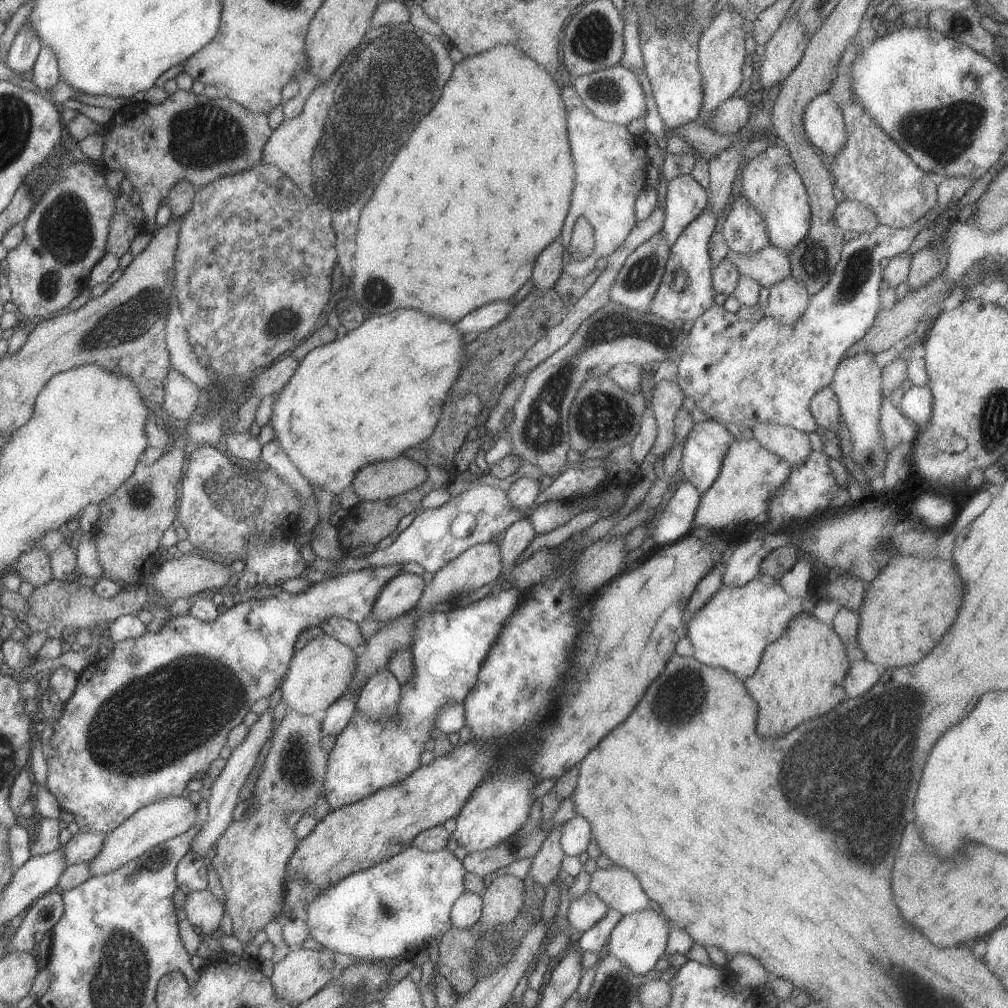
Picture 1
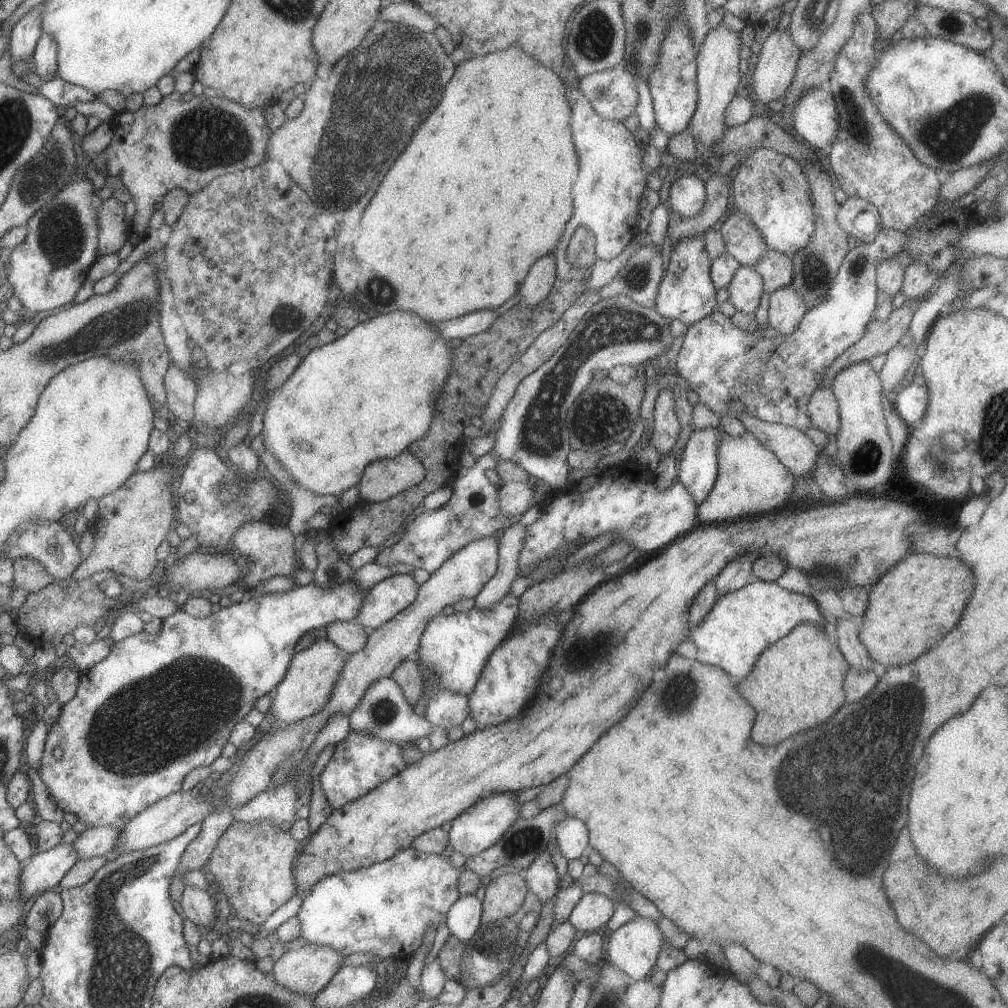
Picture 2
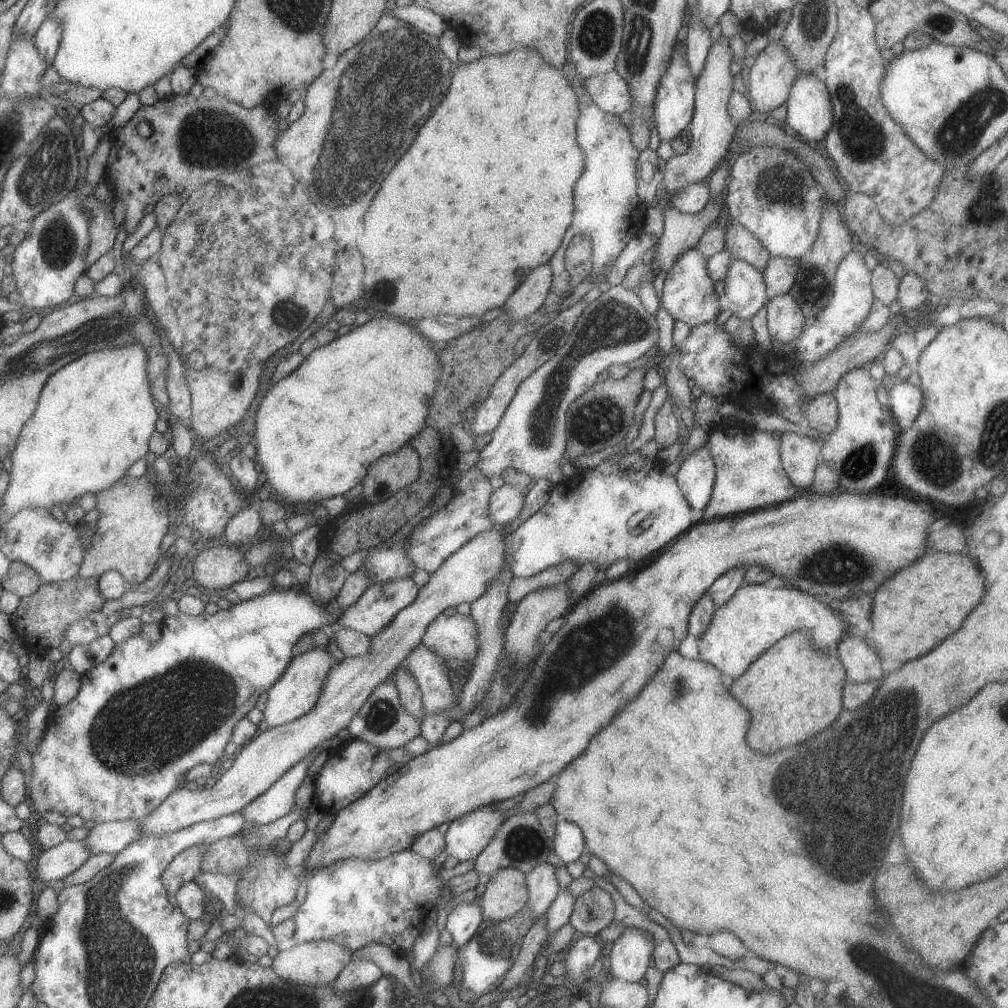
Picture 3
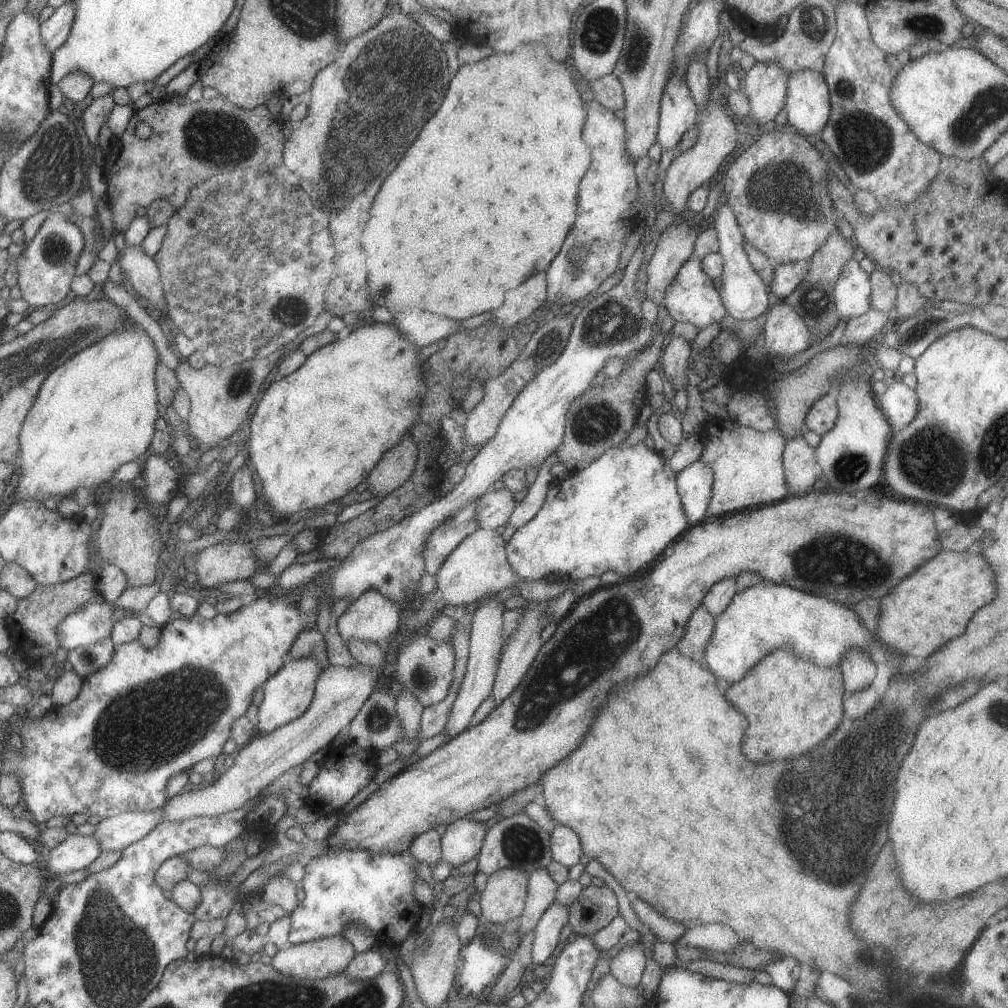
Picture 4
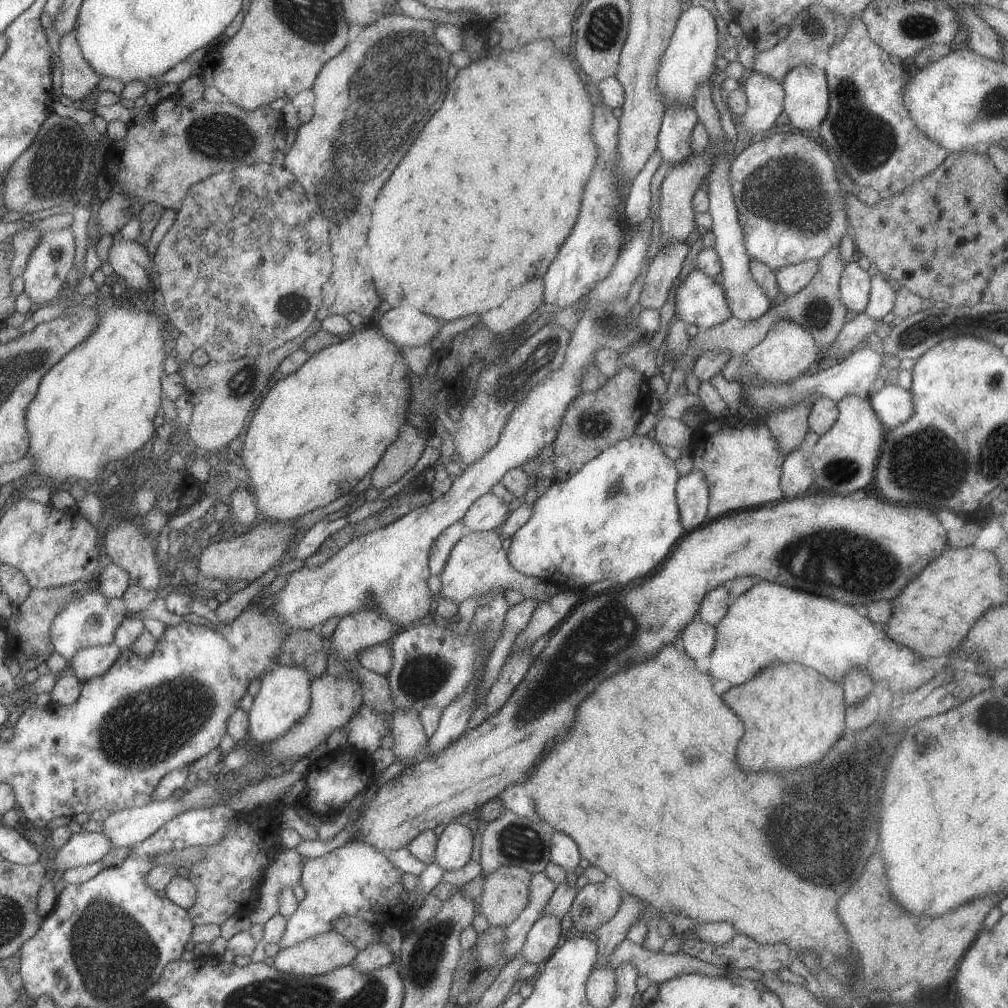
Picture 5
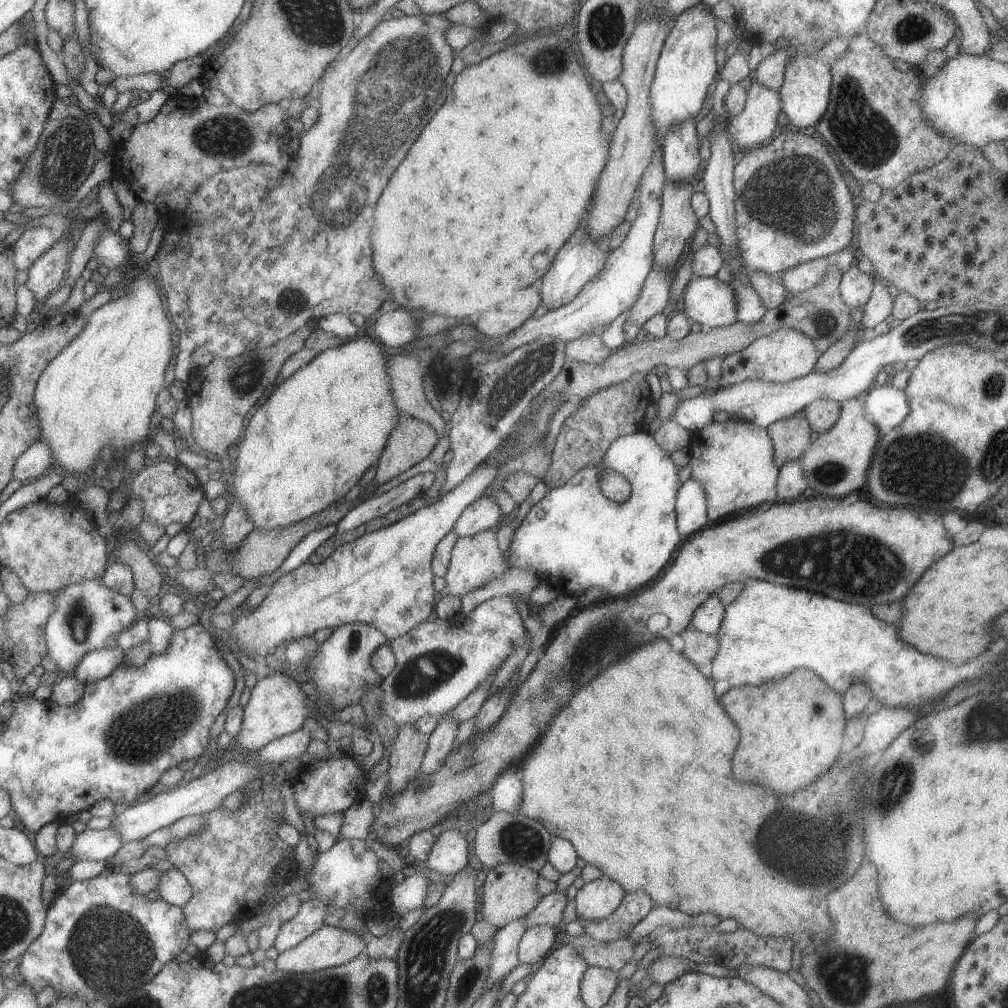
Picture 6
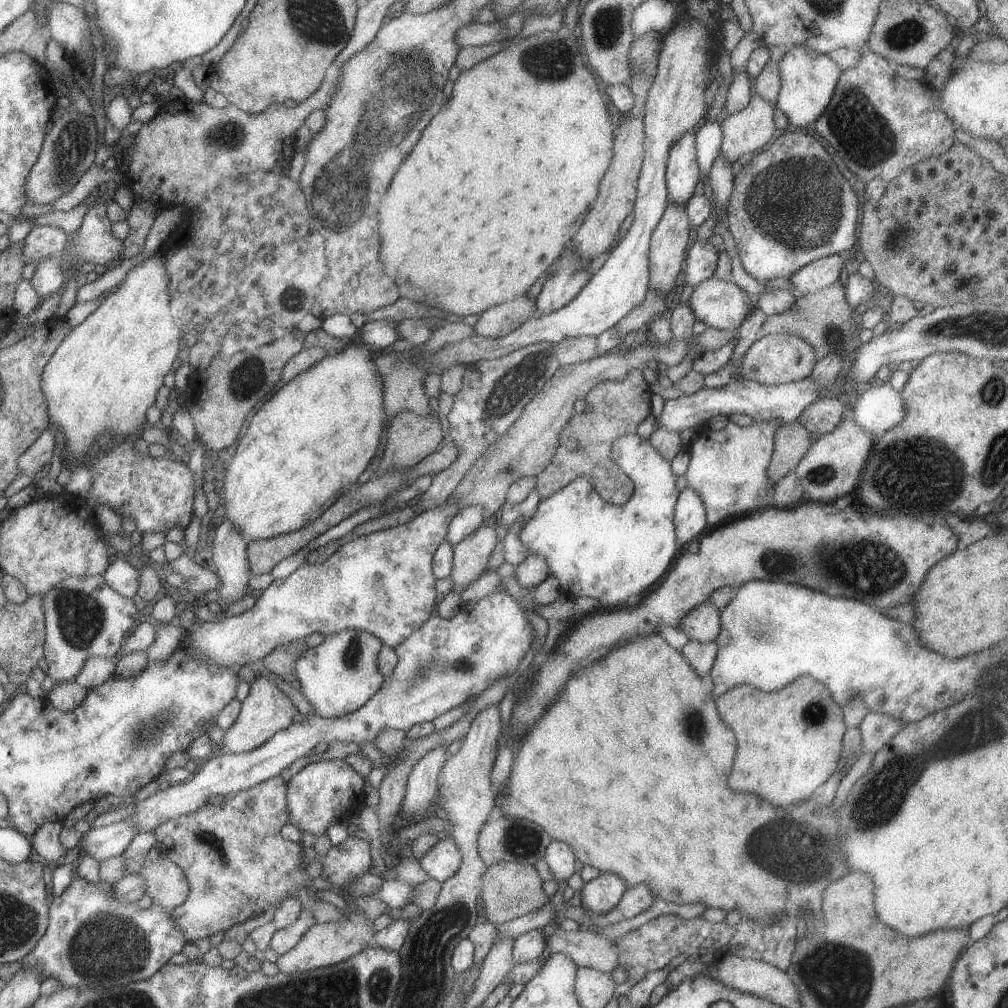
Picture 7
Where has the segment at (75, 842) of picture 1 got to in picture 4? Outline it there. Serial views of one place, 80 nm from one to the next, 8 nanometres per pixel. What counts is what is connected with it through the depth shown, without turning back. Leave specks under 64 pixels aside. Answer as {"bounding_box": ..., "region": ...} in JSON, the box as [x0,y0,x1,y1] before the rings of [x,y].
{"bounding_box":[93,807,163,851],"region":[[[163,807],[146,812],[125,812],[102,819],[93,834],[102,851],[122,851],[133,842],[143,839],[163,820]]]}

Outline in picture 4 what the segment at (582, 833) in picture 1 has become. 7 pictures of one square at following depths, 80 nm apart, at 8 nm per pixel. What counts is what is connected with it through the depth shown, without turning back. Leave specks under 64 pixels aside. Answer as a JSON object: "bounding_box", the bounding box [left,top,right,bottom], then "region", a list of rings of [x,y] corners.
{"bounding_box":[551,823,583,868],"region":[[[560,823],[551,832],[551,851],[553,852],[553,860],[568,868],[577,864],[583,854],[579,836],[572,828]]]}

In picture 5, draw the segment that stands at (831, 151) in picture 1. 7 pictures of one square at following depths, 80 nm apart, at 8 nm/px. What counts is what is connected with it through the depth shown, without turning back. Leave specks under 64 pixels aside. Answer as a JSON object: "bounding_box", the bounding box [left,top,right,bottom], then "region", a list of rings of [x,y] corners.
{"bounding_box":[782,64,829,128],"region":[[[815,64],[795,66],[782,82],[785,90],[783,110],[793,128],[818,128],[829,111],[829,84],[824,69]]]}

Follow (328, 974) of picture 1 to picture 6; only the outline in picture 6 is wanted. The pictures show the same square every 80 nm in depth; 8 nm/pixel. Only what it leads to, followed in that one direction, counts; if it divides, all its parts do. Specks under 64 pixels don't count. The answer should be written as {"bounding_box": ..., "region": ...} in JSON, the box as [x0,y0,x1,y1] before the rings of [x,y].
{"bounding_box":[275,925,370,974],"region":[[[322,925],[294,948],[279,953],[275,963],[278,970],[290,974],[313,973],[329,969],[330,967],[337,967],[354,960],[360,954],[364,953],[369,940],[368,936],[370,934],[358,935],[357,933],[330,925]]]}

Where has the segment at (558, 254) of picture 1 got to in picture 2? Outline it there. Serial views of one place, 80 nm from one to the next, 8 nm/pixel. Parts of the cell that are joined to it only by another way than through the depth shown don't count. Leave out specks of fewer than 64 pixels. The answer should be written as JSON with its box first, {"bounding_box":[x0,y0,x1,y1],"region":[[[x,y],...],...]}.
{"bounding_box":[518,252,557,307],"region":[[[554,252],[541,256],[529,269],[528,276],[518,293],[524,306],[532,307],[542,302],[557,281],[557,260]]]}

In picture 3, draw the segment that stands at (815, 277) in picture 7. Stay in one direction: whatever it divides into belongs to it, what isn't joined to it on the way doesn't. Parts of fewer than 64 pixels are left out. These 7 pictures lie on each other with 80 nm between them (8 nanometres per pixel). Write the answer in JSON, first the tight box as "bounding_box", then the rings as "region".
{"bounding_box":[762,256,800,299],"region":[[[771,256],[762,272],[767,286],[767,297],[771,299],[782,293],[789,293],[800,268],[798,259]]]}

